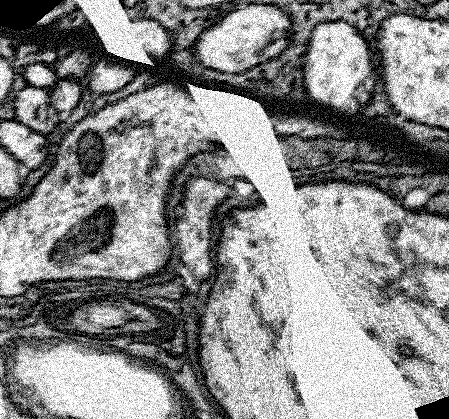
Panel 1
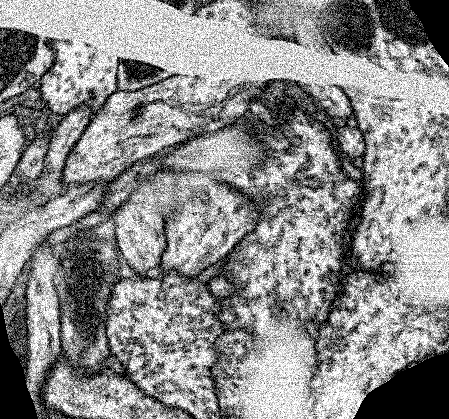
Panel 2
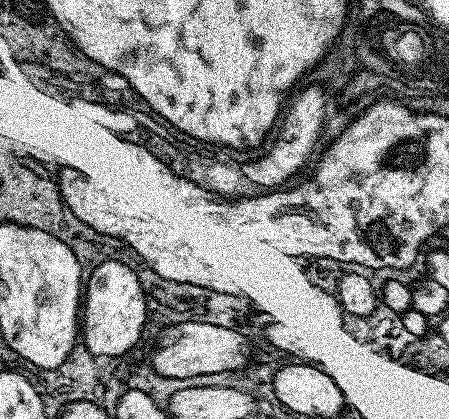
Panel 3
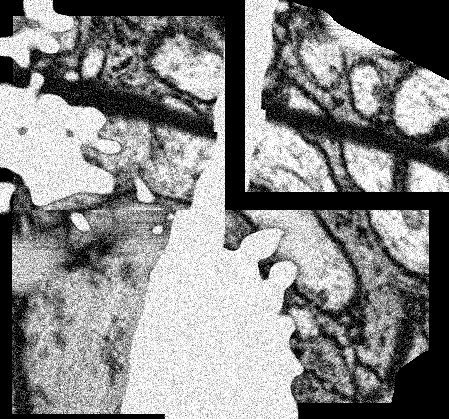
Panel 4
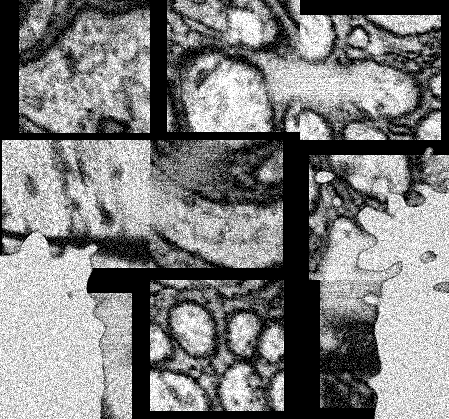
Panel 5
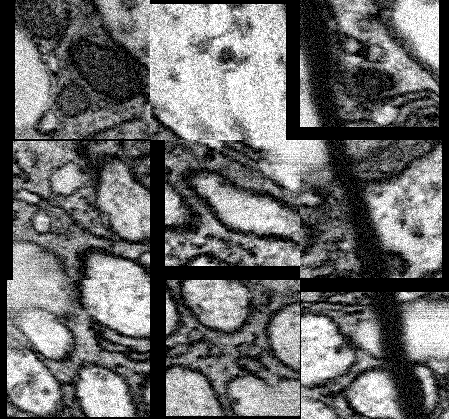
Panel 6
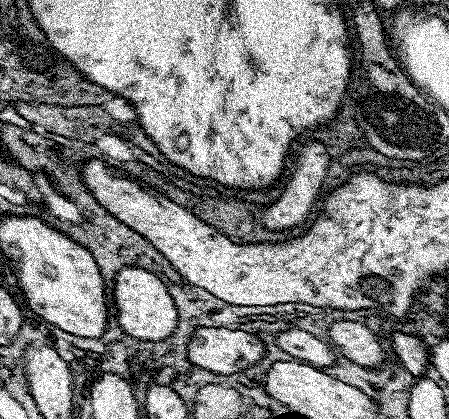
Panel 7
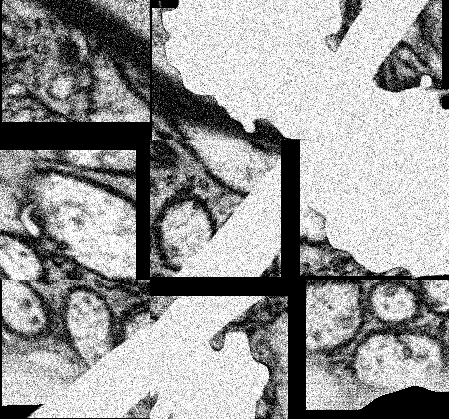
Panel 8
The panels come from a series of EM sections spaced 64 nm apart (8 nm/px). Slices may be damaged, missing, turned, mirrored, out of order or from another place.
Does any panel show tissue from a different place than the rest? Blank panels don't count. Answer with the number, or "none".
2

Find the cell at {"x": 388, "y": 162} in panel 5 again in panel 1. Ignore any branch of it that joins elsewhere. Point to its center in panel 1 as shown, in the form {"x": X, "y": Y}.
{"x": 428, "y": 74}

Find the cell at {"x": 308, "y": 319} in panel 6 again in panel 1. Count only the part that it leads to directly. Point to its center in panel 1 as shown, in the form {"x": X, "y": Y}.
{"x": 251, "y": 34}

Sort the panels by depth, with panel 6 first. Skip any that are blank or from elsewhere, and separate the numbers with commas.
6, 8, 5, 7, 4, 3, 1

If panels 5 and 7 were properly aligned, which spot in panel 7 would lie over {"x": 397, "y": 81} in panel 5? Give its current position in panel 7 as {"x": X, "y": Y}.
{"x": 251, "y": 341}

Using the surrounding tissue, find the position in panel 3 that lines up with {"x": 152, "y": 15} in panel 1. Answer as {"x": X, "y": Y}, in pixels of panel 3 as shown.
{"x": 277, "y": 402}

